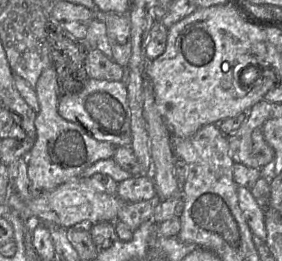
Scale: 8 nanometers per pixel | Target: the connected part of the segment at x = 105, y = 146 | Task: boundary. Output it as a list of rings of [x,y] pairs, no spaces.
[[[53,67],[44,70],[35,86],[39,102],[36,113],[36,141],[27,153],[28,177],[41,192],[52,191],[81,174],[100,160],[113,158],[116,147],[108,142],[94,139],[86,130],[60,116],[58,111],[59,87]]]

